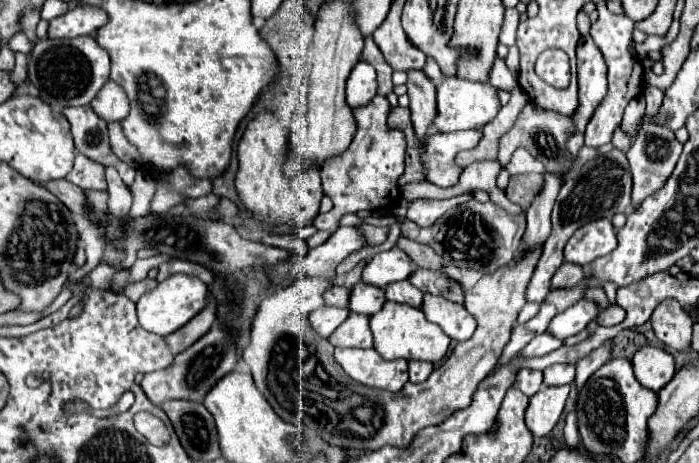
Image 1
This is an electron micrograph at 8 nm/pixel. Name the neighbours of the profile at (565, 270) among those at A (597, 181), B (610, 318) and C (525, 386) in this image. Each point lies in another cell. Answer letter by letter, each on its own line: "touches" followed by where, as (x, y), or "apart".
A: touches (553, 274)
B: apart
C: apart

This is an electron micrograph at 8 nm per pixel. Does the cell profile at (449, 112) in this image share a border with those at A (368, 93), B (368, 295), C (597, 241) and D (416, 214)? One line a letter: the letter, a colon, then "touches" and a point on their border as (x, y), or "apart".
A: apart
B: apart
C: apart
D: apart

